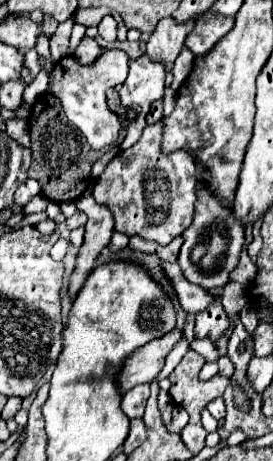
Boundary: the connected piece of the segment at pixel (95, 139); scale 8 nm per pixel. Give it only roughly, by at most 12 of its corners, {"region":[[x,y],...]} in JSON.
{"region":[[123,50],[91,66],[71,56],[53,70],[55,96],[91,148],[119,140],[117,118],[105,92],[127,78]]}

